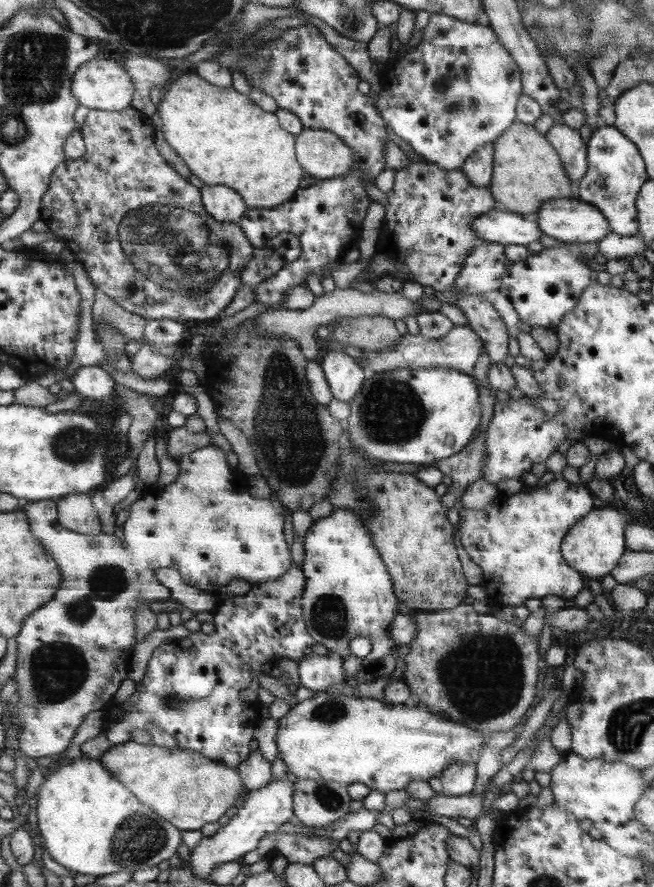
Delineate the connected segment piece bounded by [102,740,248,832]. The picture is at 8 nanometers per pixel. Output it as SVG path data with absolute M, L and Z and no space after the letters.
M130 740L112 746L102 761L139 801L182 832L200 830L208 822L217 822L245 791L248 792L238 769L181 747L170 751Z

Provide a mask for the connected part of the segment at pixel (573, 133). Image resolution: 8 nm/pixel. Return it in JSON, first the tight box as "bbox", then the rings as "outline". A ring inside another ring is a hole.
{"bbox":[545,123,587,190],"outline":[[[556,123],[545,134],[554,149],[561,157],[563,166],[573,182],[576,190],[587,174],[587,146],[580,135],[580,131],[566,126],[564,123]]]}

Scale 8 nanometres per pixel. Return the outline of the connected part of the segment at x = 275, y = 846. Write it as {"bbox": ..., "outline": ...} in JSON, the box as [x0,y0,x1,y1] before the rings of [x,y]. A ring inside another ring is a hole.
{"bbox":[240,831,340,867],"outline":[[[276,831],[264,836],[258,847],[246,852],[240,862],[246,867],[260,862],[271,860],[272,852],[280,852],[288,860],[300,864],[312,864],[314,860],[328,856],[334,851],[334,847],[340,846],[340,840],[324,840],[315,836],[308,837],[302,833],[284,833]]]}

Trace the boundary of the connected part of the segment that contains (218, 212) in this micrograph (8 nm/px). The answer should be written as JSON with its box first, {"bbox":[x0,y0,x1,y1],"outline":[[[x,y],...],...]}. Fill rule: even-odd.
{"bbox":[201,186,248,223],"outline":[[[204,186],[201,197],[210,216],[222,222],[239,223],[248,211],[244,198],[228,186]]]}

